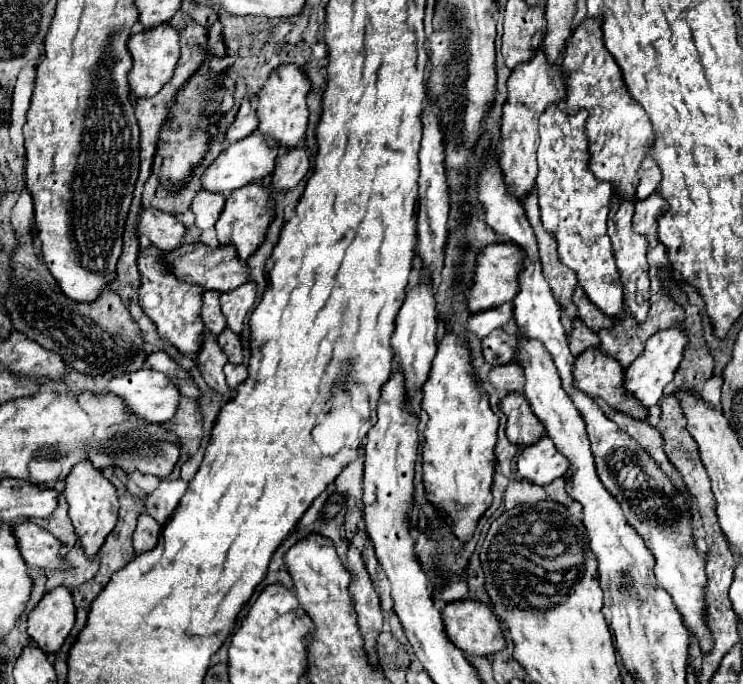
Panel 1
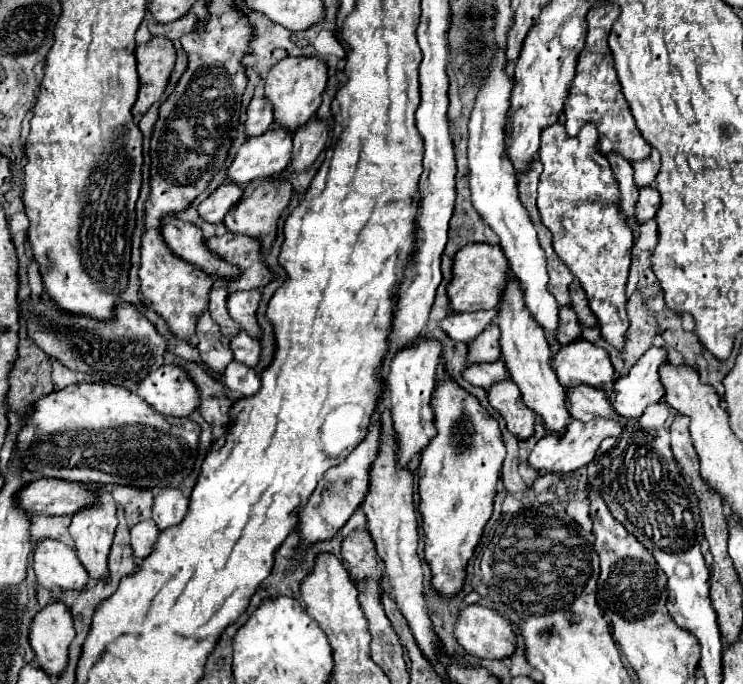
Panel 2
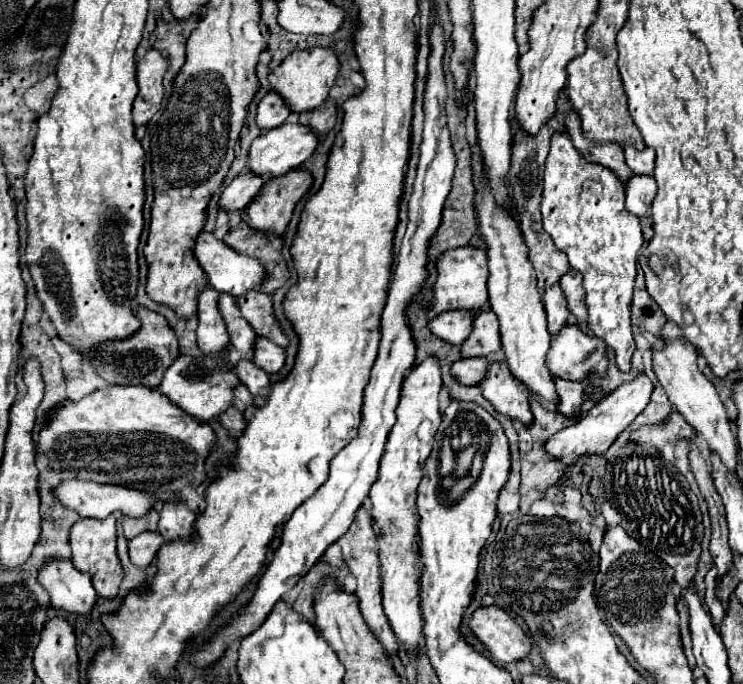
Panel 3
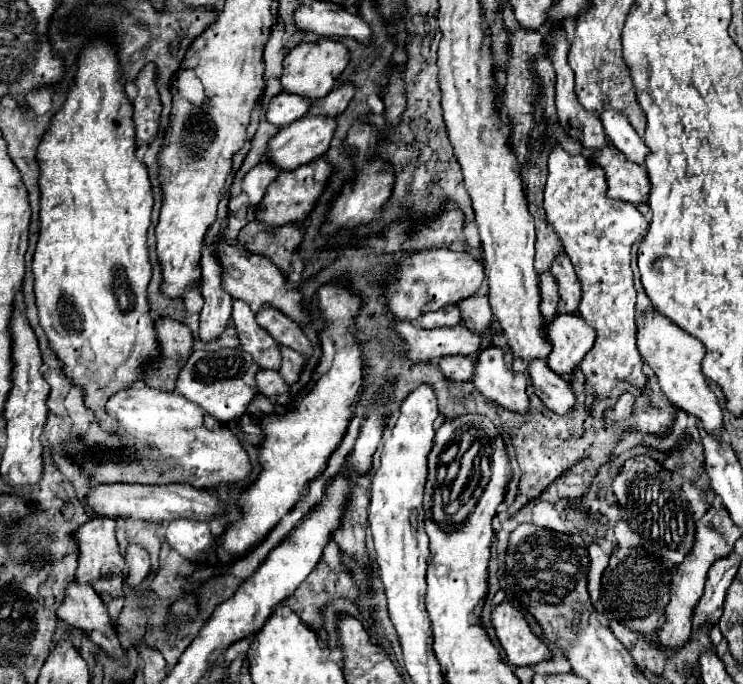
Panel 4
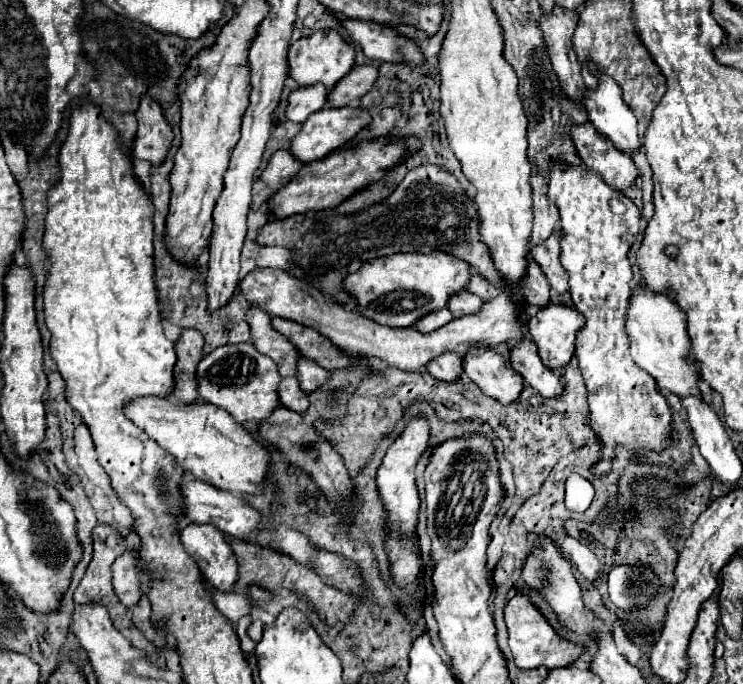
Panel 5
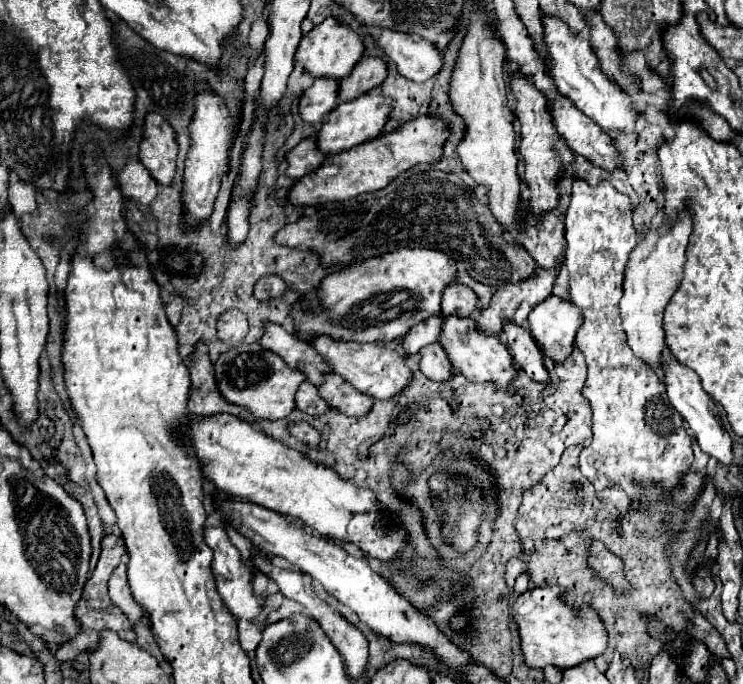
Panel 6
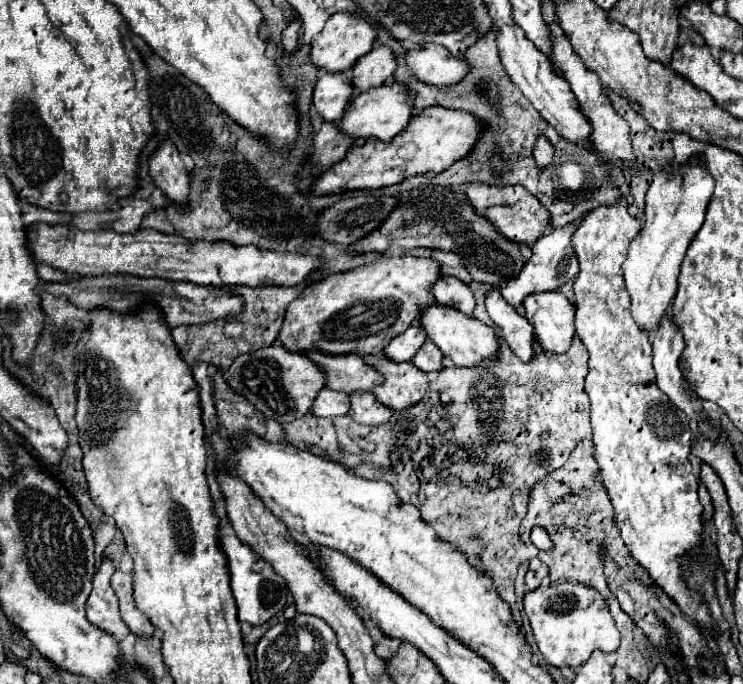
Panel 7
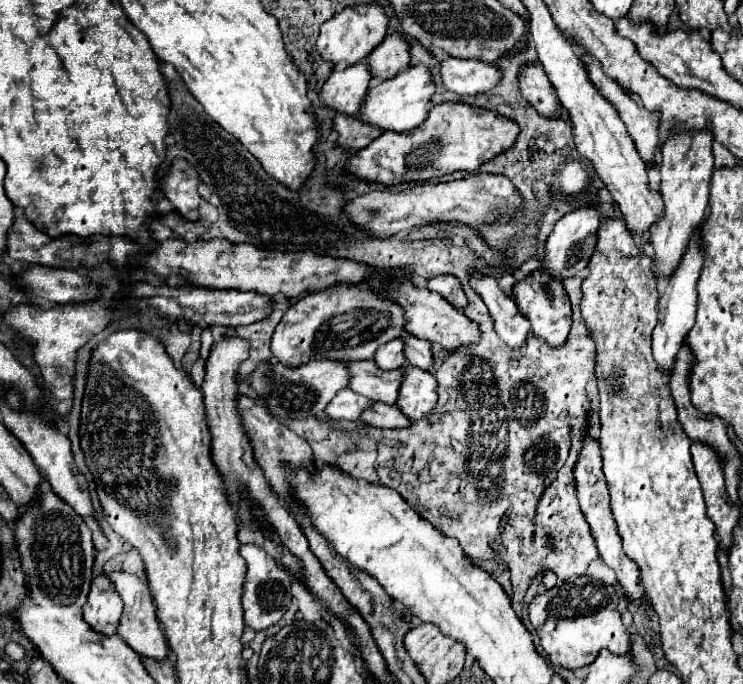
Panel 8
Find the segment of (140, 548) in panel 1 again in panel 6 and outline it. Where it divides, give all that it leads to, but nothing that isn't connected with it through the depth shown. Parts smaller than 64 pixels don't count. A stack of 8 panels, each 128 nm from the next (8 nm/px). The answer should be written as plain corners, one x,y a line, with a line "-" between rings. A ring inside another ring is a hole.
120,564
110,582
108,582
108,590
110,590
110,600
128,616
128,620
132,624
136,624
140,618
142,618
142,608
136,604
136,600
132,598
130,594
130,588
128,588
128,580
126,580
126,564

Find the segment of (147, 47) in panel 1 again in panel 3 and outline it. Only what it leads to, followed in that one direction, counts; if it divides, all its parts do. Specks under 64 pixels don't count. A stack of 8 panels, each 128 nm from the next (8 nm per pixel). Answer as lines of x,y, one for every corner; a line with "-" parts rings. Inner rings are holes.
148,50
144,58
138,60
136,82
140,90
132,108
134,126
146,126
152,120
152,116
158,112
164,96
162,78
166,70
168,70
168,60
158,50

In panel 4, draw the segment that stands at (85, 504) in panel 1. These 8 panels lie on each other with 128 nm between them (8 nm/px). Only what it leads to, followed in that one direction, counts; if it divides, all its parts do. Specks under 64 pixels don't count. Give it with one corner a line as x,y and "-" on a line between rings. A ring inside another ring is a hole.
94,518
86,524
82,524
82,528
78,528
76,532
78,538
78,548
80,548
80,556
78,556
78,572
76,572
76,582
78,584
90,584
96,594
104,600
104,604
108,606
110,618
118,618
122,606
124,606
124,578
126,578
126,564
124,558
120,554
118,548
118,540
114,534
114,520
112,518

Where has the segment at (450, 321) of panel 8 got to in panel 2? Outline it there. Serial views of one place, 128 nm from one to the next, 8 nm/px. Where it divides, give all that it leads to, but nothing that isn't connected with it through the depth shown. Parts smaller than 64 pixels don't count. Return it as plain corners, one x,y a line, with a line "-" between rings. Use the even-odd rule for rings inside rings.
512,380
496,382
494,388
488,390
488,400
492,408
506,420
506,426
514,436
526,440
534,434
536,412
526,408
518,392
518,386

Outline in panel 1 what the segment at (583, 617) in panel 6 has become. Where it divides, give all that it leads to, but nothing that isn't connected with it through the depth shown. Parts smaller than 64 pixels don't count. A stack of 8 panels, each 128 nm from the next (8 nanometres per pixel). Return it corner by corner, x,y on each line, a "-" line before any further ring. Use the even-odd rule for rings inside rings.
460,600
460,602
452,602
442,610
442,616
446,620
446,632
450,636
450,640
454,640
454,644
464,652
464,654
472,654
472,656
490,656
496,654
500,650
506,648
506,638
504,632
500,628
498,618
494,616
494,612
476,600

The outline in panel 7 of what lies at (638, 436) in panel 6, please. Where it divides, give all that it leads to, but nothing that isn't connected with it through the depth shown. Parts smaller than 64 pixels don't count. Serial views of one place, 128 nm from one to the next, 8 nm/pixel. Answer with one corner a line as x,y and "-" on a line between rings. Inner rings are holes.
624,198
618,200
616,206
598,206
596,210
592,210
576,228
574,232
574,250
578,252
578,262
580,262
580,272
576,276
576,282
574,282
574,292
576,292
576,334
580,336
582,344
588,348
590,352
590,372
586,376
586,392
590,396
590,402
592,402
592,430
594,430
594,446
596,446
596,462
600,466
600,474
602,474
602,482
604,482
604,488
612,500
612,506
614,506
614,522
622,534
622,540
624,544
628,546
630,554
638,560
638,564
650,574
650,580
654,582
654,586
658,586
666,596
670,596
670,600
676,602
676,606
682,610
684,616
692,618
698,628
704,632
704,634
712,634
712,636
720,636
720,628
716,624
716,620
712,618
710,610
708,610
708,604
704,602
702,594
700,592
694,592
688,588
688,582
684,578
684,570
682,570
682,562
678,558
694,558
698,560
700,554
702,554
702,504
700,504
700,498
698,498
698,478
692,474
692,462
690,462
690,440
692,440
692,434
690,434
690,420
686,414
682,414
680,408
676,408
674,404
670,404
670,398
656,386
656,374
654,374
654,368
652,368
652,344
650,344
650,338
648,338
648,332
642,330
632,314
630,314
630,296
628,296
628,290
626,290
626,284
624,284
624,272
622,272
622,264
628,256
628,246
630,242
640,234
642,230
642,224
638,222
638,218
630,216
628,214
628,204

